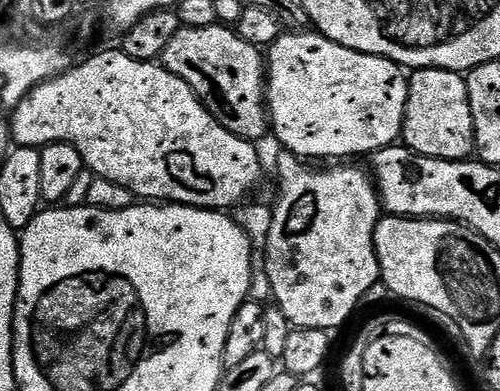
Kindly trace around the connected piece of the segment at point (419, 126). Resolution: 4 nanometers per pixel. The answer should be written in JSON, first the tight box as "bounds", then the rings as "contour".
{"bounds":[403,67,474,159],"contour":[[[437,67],[413,70],[408,80],[403,146],[409,147],[417,155],[435,159],[468,159],[474,151],[473,133],[465,76],[459,71],[443,71]]]}

